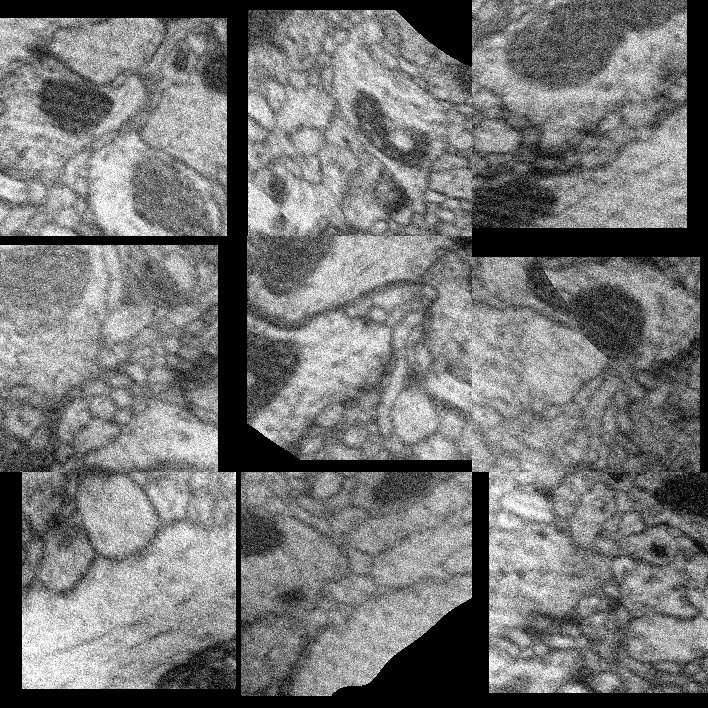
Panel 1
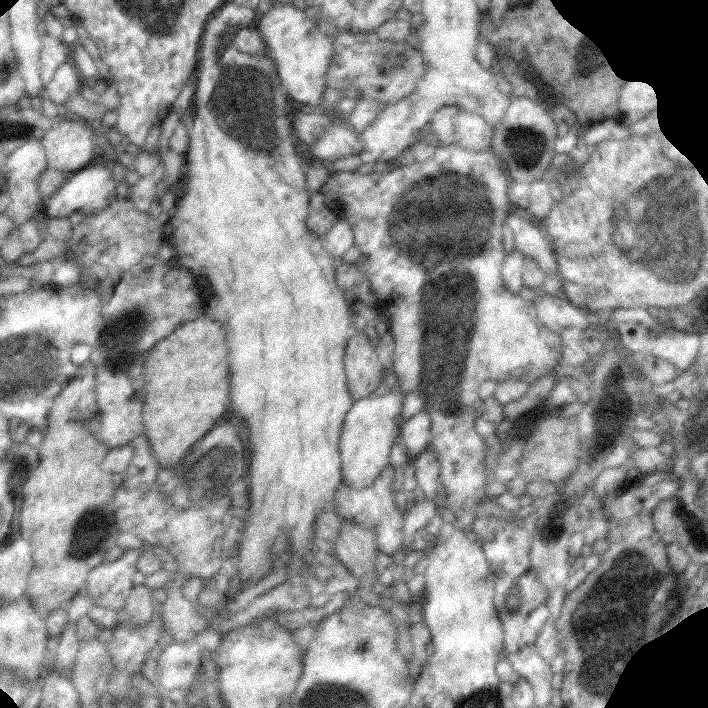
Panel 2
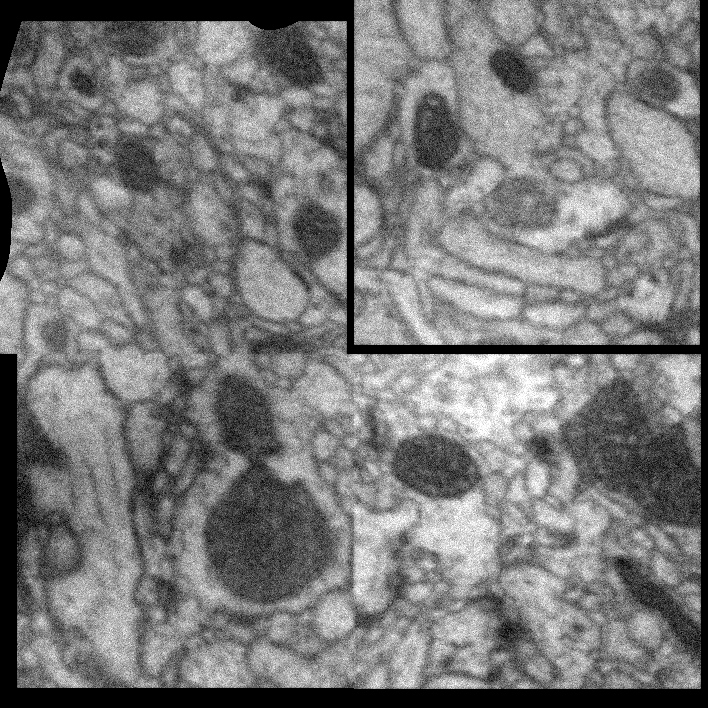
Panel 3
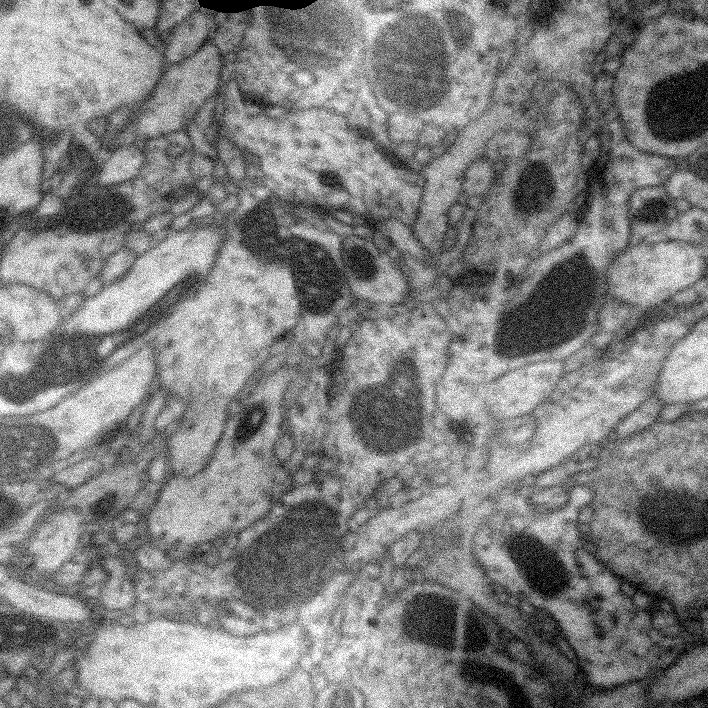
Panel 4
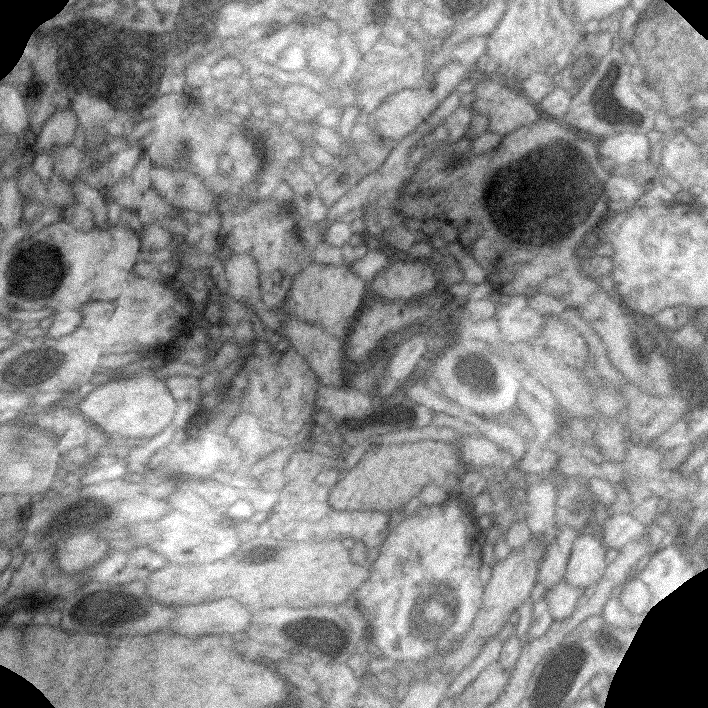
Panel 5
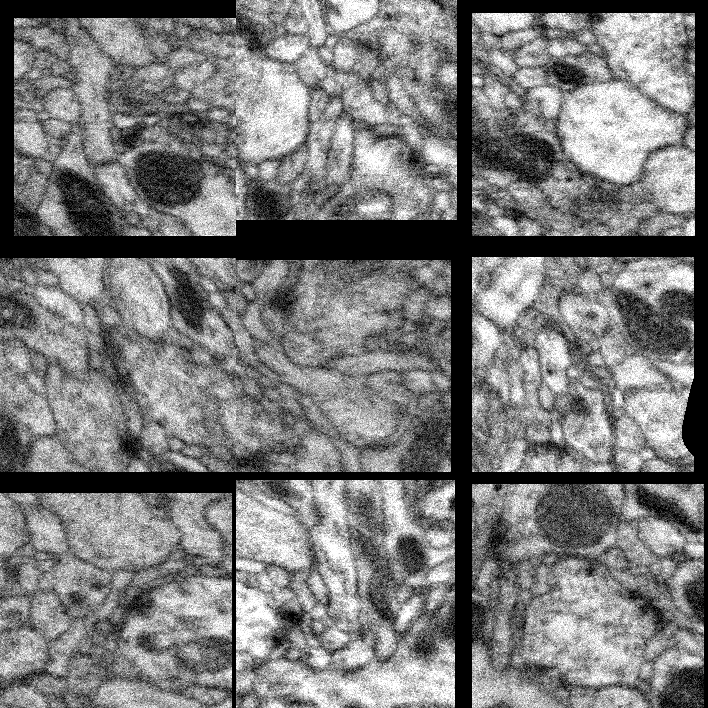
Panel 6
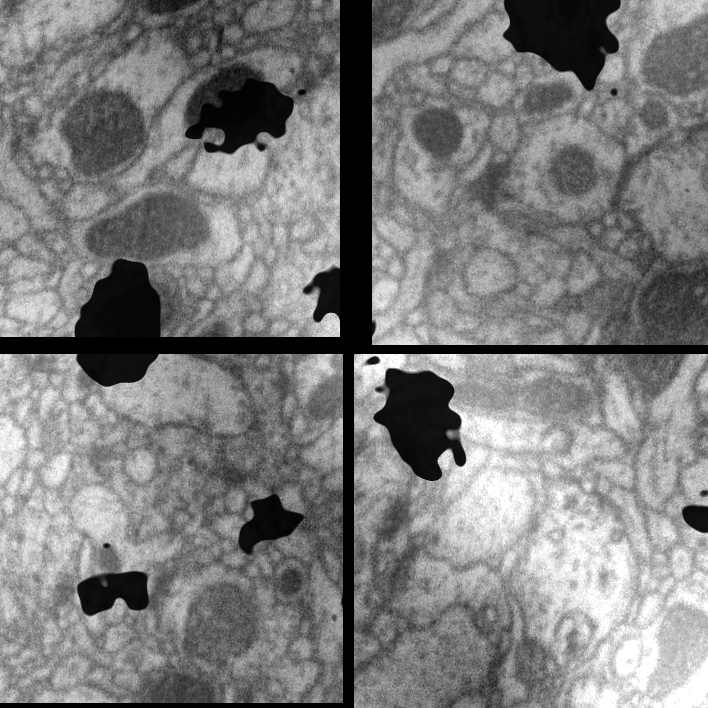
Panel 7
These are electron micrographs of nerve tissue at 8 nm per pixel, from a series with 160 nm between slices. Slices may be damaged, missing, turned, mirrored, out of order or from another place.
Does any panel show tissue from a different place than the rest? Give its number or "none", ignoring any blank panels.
4

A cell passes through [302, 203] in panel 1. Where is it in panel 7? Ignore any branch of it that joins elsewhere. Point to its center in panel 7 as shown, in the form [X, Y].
[73, 6]

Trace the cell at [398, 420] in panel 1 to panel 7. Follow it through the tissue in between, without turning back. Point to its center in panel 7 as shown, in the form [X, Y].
[707, 483]

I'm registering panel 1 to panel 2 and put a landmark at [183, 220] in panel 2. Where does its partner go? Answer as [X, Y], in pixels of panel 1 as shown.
[404, 269]

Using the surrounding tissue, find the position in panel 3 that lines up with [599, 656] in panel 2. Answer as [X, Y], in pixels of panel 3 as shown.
[594, 459]

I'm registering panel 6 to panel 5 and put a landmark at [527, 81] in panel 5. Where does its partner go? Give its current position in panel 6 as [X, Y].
[627, 435]

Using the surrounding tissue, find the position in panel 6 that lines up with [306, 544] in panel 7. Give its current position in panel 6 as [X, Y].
[484, 298]

